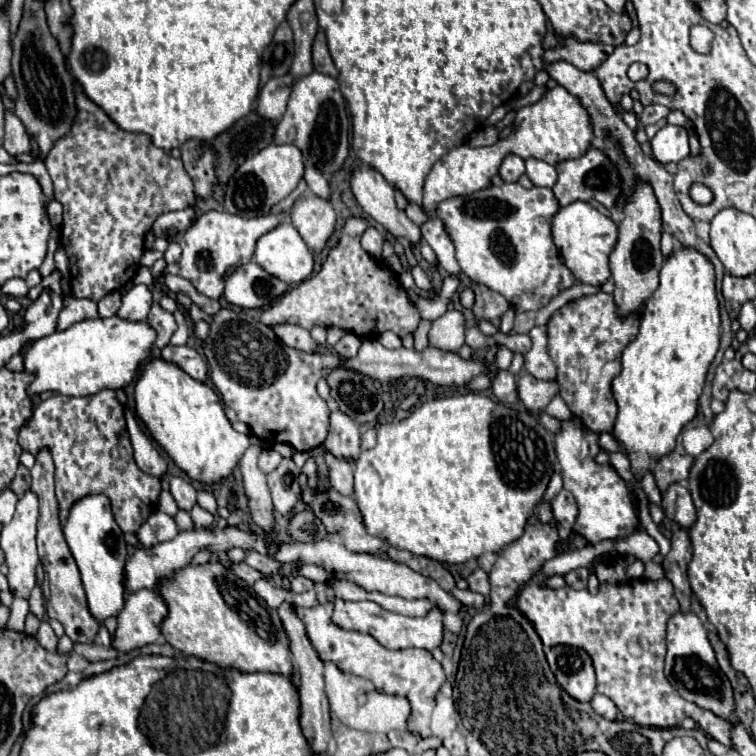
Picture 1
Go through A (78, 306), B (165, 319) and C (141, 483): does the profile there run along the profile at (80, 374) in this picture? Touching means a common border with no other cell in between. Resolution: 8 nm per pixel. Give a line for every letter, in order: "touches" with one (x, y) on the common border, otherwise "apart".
A: touches (77, 321)
B: touches (154, 330)
C: touches (85, 395)

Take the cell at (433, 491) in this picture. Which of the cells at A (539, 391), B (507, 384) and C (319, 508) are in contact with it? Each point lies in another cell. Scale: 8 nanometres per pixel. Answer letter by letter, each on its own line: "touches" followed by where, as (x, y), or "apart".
A: touches (528, 410)
B: touches (501, 402)
C: touches (363, 523)

